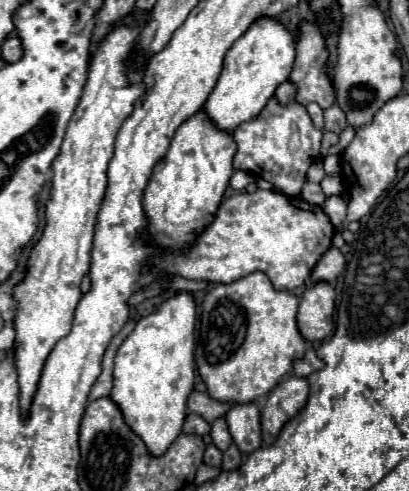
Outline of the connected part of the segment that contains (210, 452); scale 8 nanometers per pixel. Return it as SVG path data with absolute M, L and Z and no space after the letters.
M210 444L210 446L206 448L206 452L204 452L204 462L206 462L208 466L220 468L220 466L222 466L222 452L220 452L214 444Z

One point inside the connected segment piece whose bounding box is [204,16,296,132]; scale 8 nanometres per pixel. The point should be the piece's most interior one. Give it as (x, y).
(261, 59)

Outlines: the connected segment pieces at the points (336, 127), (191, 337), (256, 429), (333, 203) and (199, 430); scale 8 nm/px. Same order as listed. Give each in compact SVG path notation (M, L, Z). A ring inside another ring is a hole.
M334 102L330 108L324 110L324 130L330 130L334 134L340 134L346 128L346 116L342 112L342 108Z
M178 292L166 298L156 312L138 320L132 334L124 340L124 344L116 352L114 360L114 388L110 398L122 408L126 416L126 424L142 436L144 444L160 456L178 436L186 418L186 398L194 388L194 348L196 326L196 302L190 292Z
M254 402L236 404L226 414L226 422L232 434L234 444L240 448L244 456L252 454L260 448L260 410Z
M330 196L330 198L326 198L322 210L328 214L330 222L332 222L334 228L338 230L338 228L342 226L344 218L346 218L346 202L344 202L340 196Z
M188 414L186 418L186 424L184 424L184 432L190 432L190 434L208 434L210 432L210 424L202 418L202 416L196 416L196 414Z

